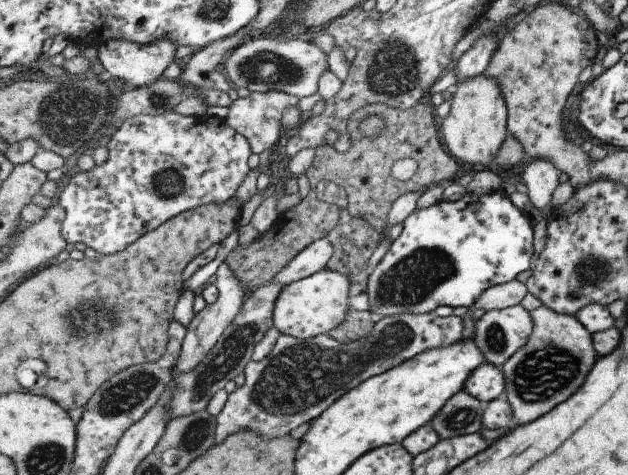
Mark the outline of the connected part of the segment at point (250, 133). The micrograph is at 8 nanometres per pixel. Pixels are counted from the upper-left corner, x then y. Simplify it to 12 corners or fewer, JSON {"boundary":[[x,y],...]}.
{"boundary":[[277,90],[228,107],[227,123],[262,157],[281,139],[283,113],[299,105]]}

